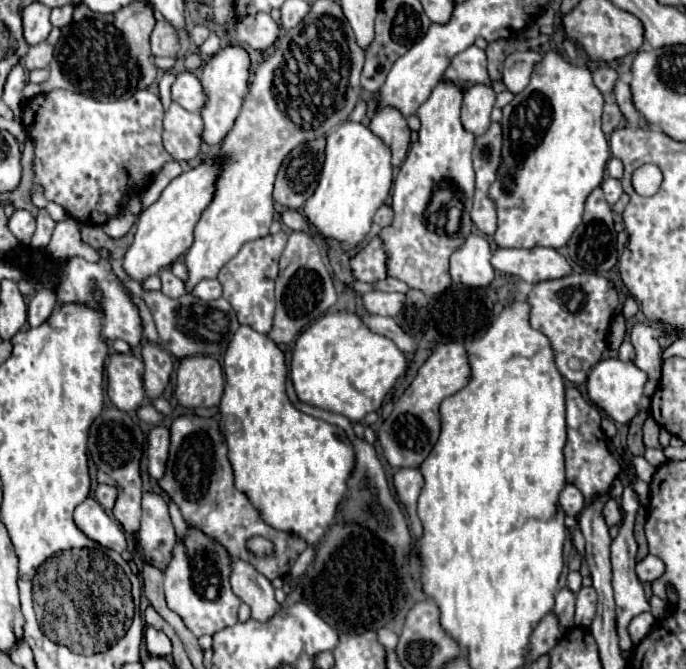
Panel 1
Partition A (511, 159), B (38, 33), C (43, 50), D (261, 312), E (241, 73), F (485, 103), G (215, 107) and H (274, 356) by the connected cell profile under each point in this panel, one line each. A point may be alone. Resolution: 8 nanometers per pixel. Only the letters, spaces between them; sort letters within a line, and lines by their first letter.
A
B
C
D
E G
F
H

